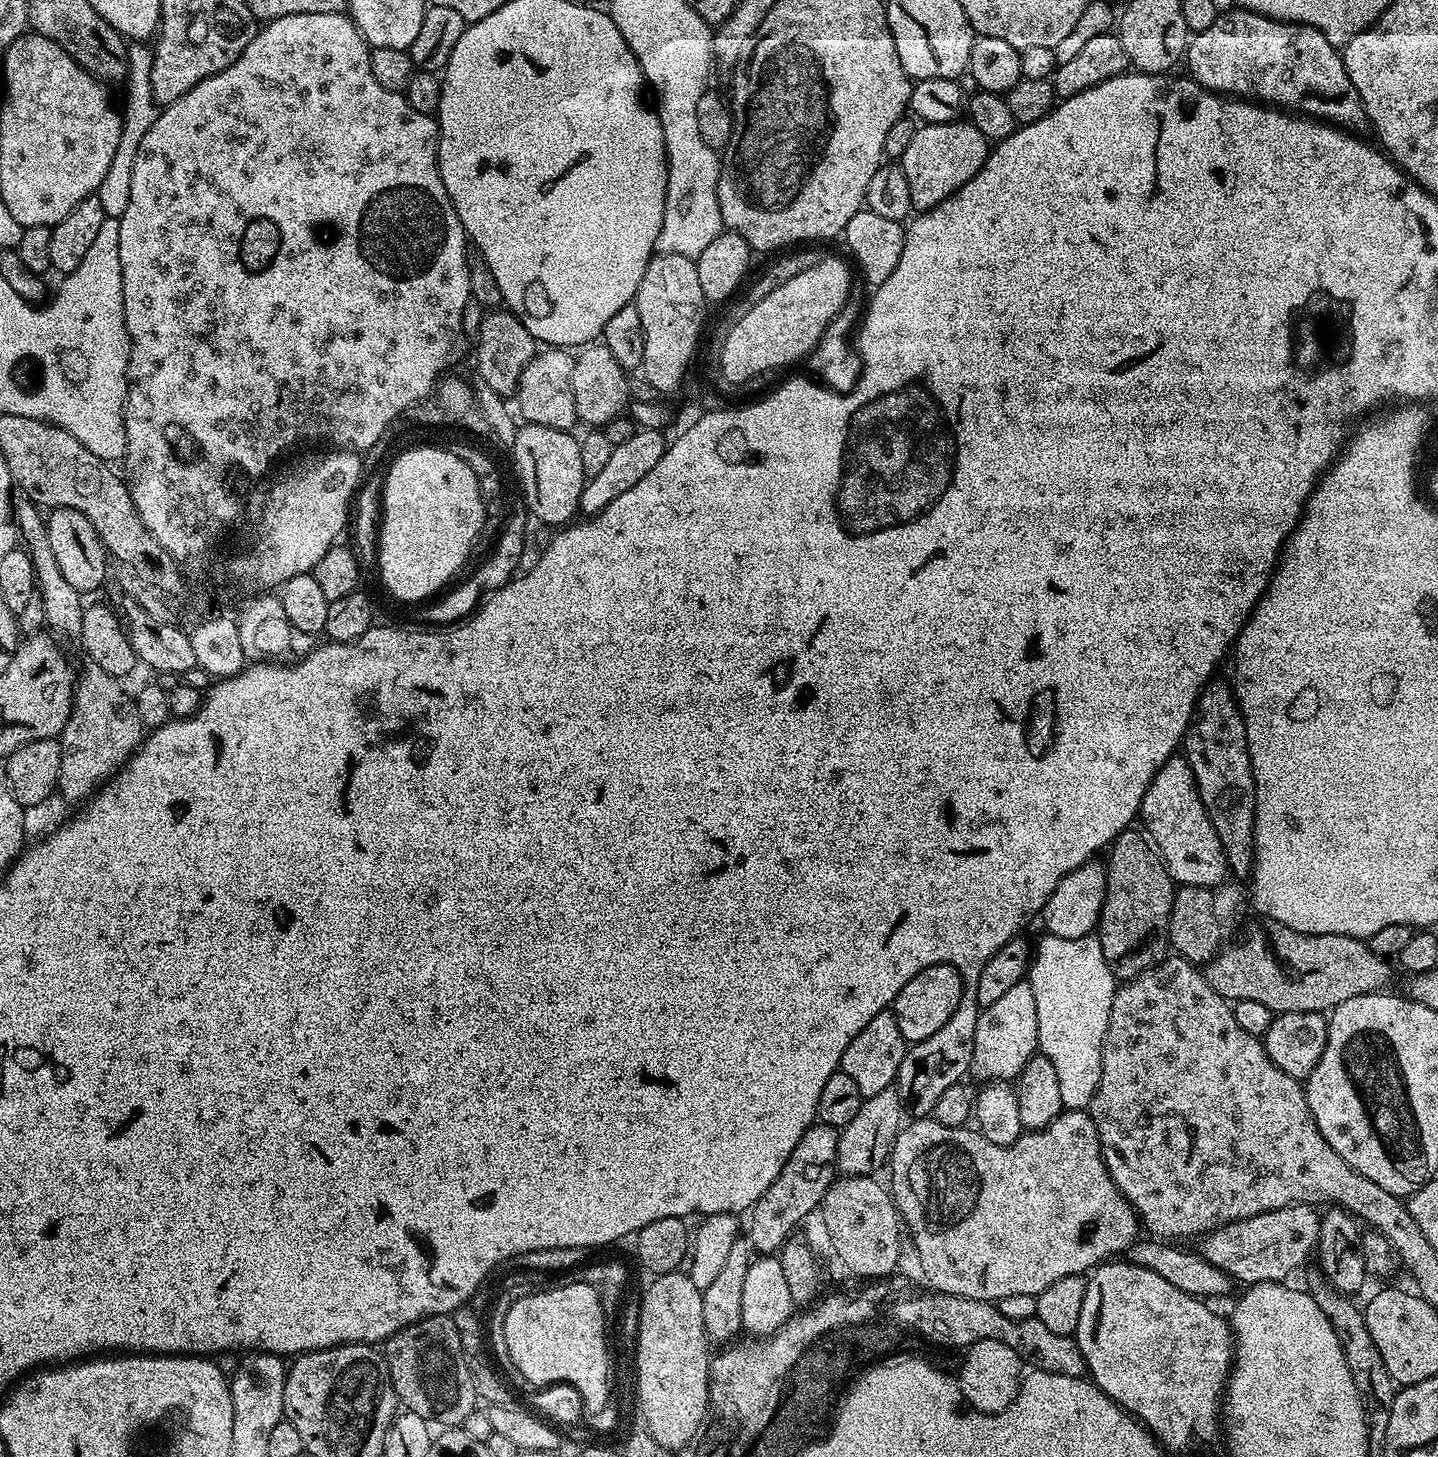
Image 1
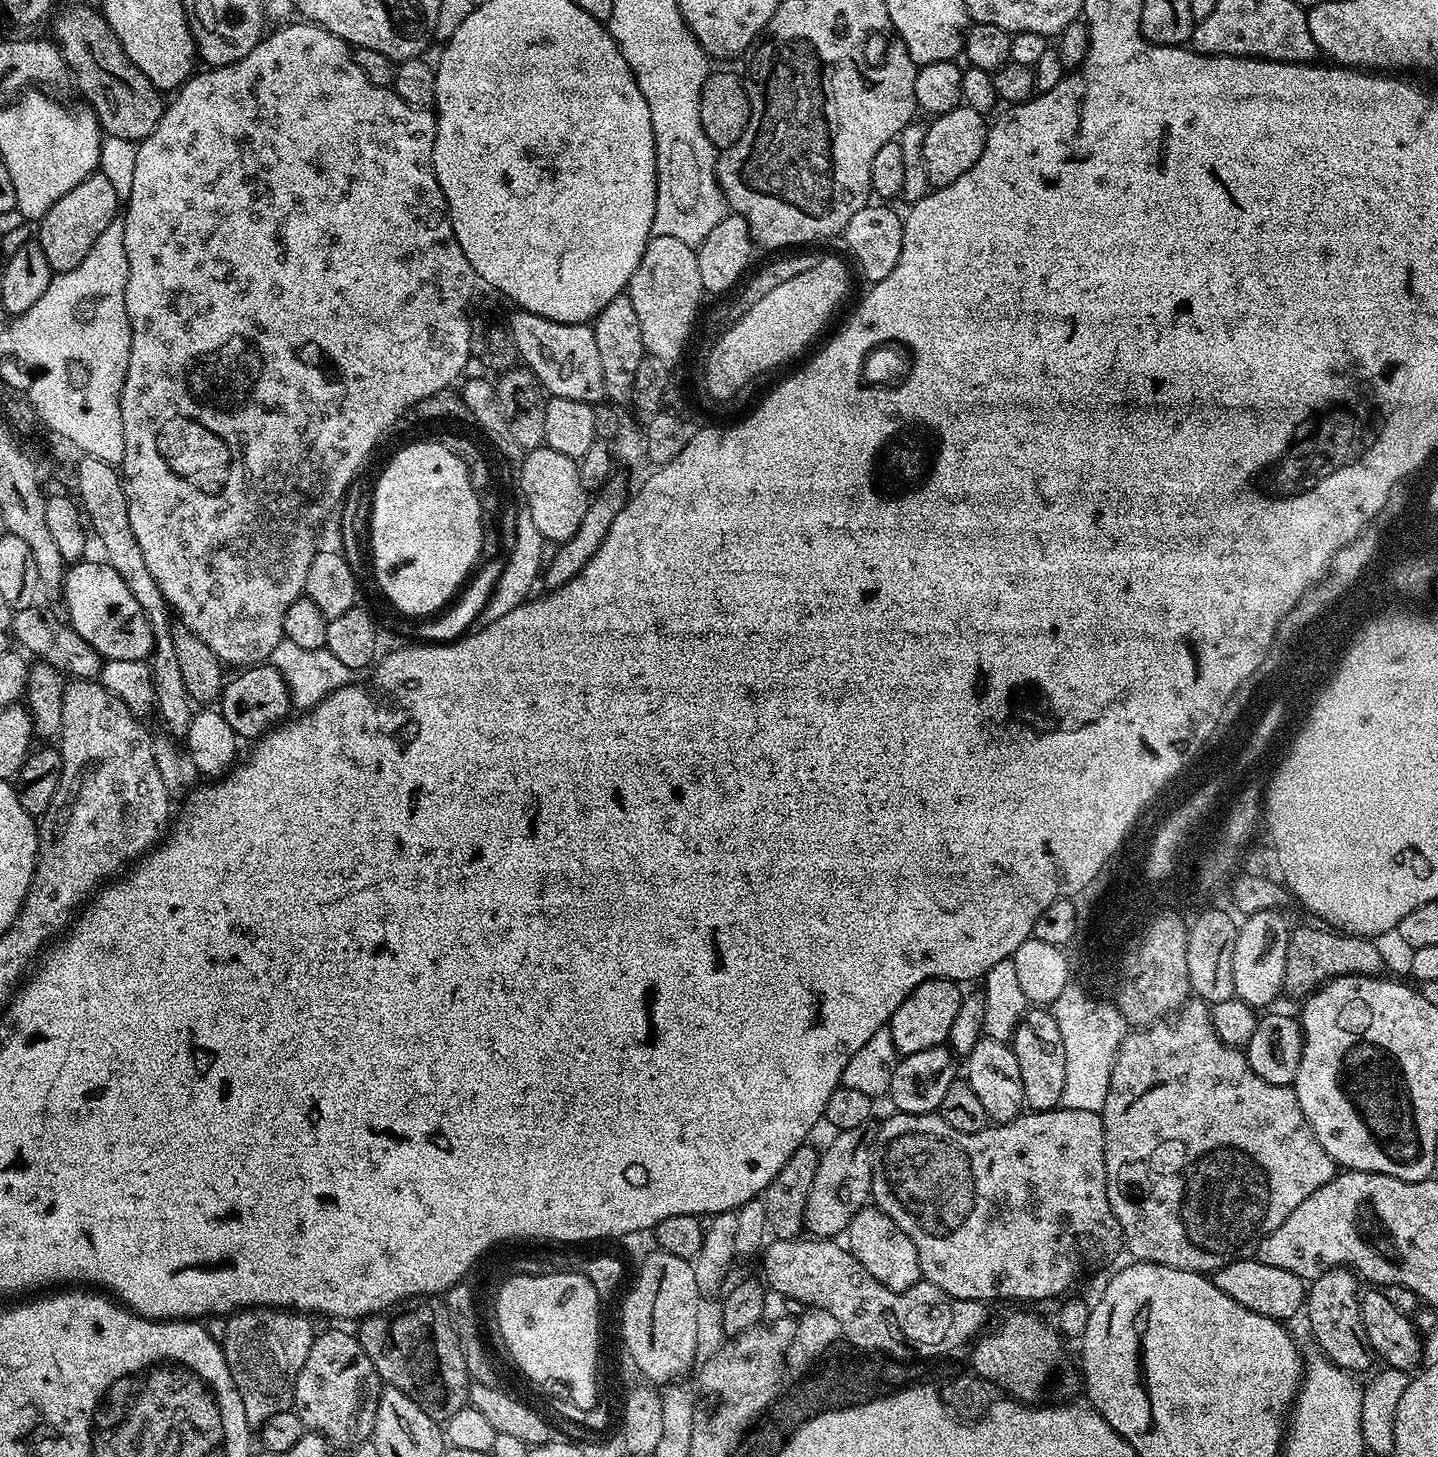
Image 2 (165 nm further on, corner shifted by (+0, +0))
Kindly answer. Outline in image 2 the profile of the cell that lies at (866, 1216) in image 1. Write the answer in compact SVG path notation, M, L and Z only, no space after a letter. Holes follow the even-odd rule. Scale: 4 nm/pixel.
M866 1206L854 1214L846 1233L846 1247L882 1286L886 1286L886 1290L905 1292L922 1279L914 1242L910 1242L908 1235L881 1208Z

